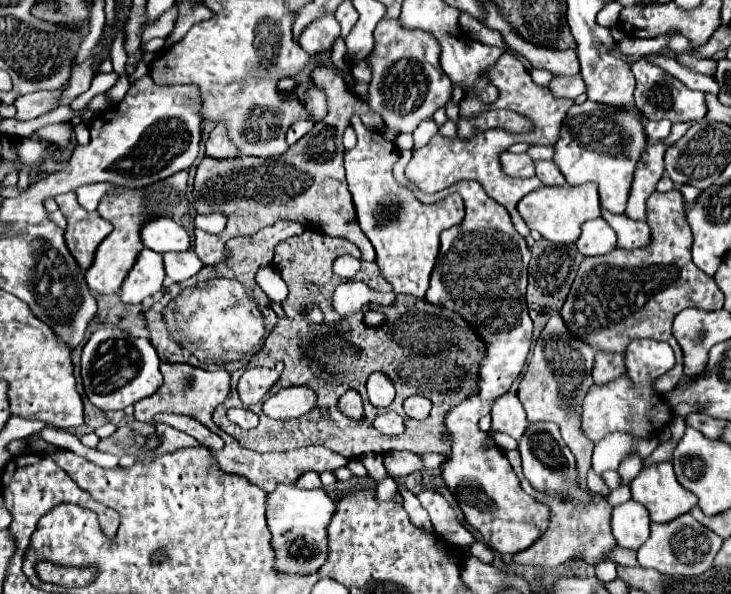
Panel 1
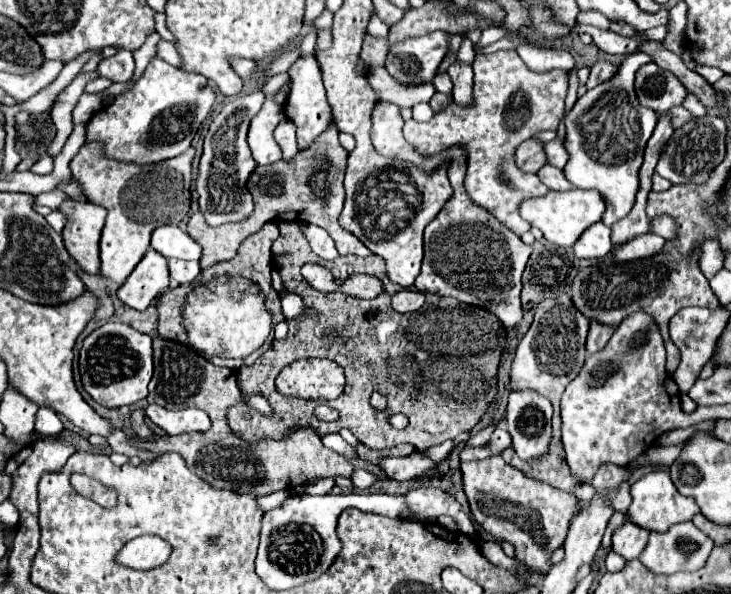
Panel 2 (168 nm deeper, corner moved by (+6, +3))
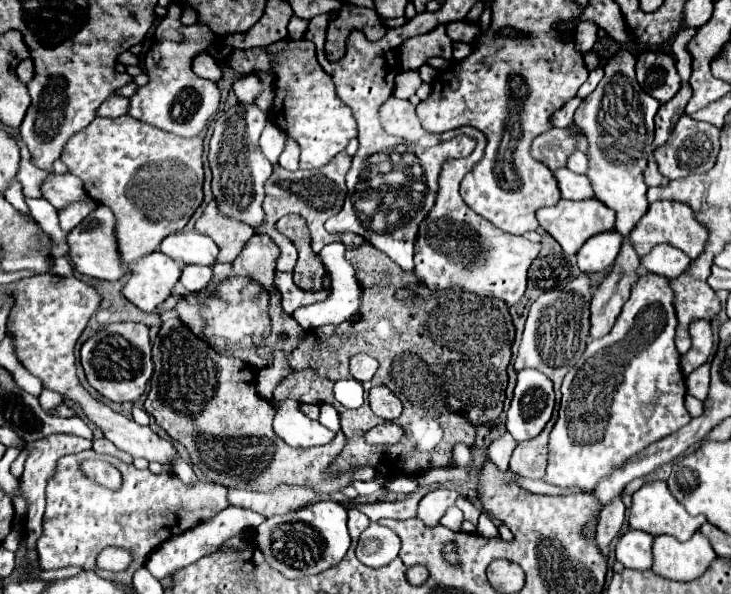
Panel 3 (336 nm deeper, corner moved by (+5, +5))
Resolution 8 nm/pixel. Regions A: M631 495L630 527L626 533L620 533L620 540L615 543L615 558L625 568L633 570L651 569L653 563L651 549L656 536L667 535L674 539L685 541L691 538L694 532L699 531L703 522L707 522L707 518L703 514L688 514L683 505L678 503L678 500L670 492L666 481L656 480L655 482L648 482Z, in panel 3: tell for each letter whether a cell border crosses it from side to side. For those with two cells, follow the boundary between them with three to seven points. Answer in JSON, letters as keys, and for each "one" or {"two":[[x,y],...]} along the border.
{"A":{"two":[[629,528],[647,531],[654,537]]}}

